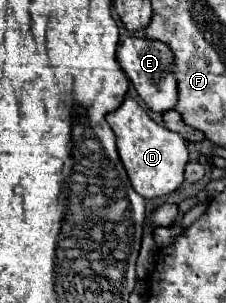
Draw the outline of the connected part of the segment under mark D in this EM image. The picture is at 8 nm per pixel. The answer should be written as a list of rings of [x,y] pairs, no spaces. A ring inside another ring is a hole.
[[[126,97],[116,111],[108,113],[106,121],[114,129],[120,159],[138,195],[142,195],[144,199],[156,199],[176,191],[182,185],[184,167],[188,163],[188,147],[182,135],[152,121],[148,113],[140,107],[140,103],[130,97]]]

